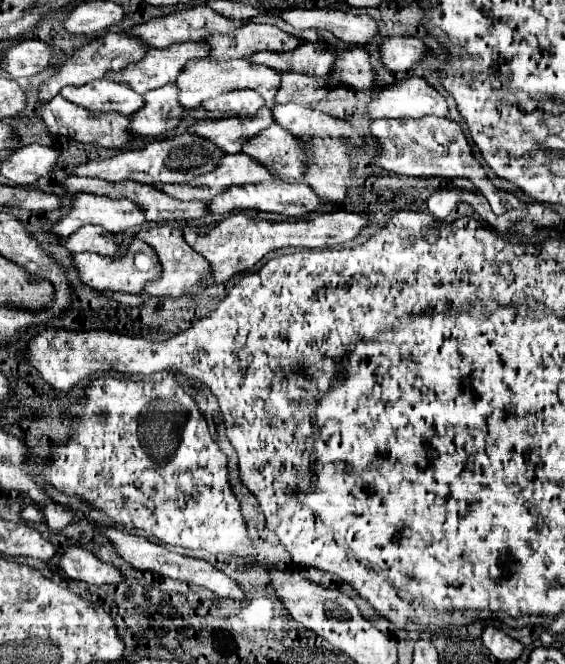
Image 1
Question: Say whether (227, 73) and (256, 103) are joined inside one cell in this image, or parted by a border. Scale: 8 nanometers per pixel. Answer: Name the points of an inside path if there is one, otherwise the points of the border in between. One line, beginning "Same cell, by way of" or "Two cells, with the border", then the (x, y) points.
Two cells, with the border (202, 105), (206, 100), (217, 98), (227, 93), (233, 93), (233, 91), (249, 89), (257, 92), (259, 97), (263, 98), (265, 105)

